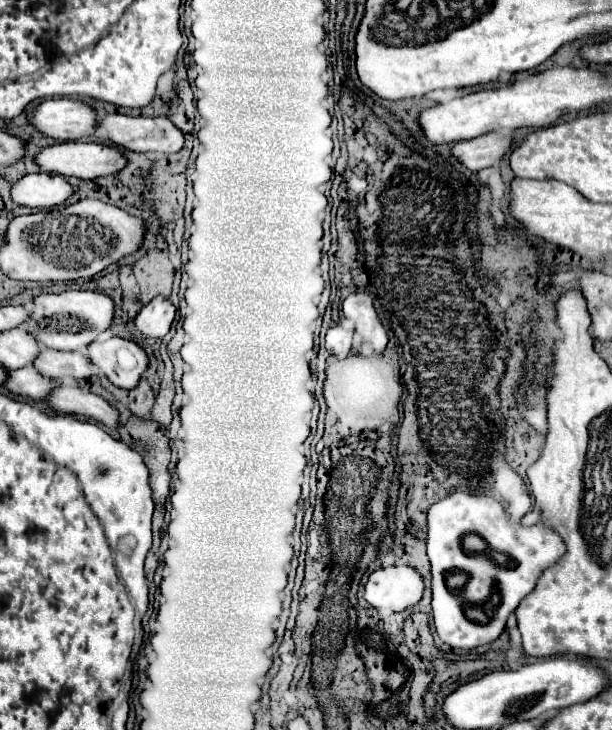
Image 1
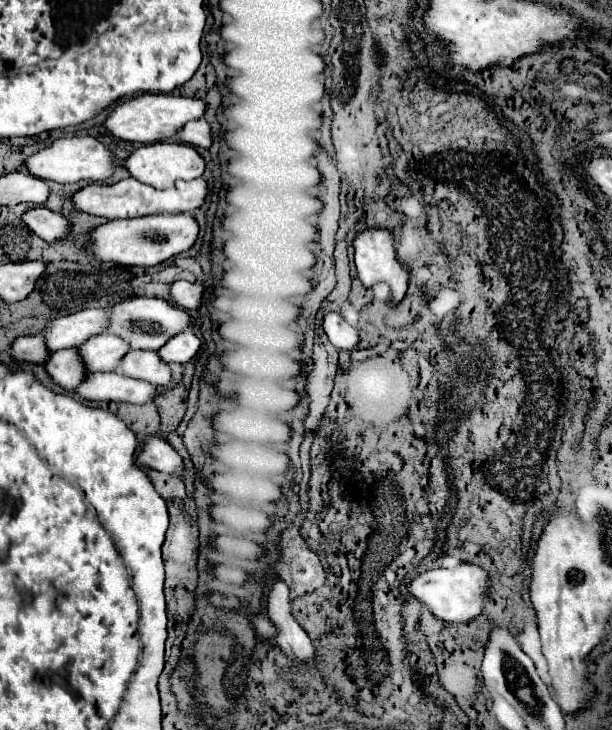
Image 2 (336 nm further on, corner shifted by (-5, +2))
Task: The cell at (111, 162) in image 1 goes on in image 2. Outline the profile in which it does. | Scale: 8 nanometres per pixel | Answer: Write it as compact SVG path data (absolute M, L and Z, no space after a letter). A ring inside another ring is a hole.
M166 141L164 143L144 145L144 147L136 149L130 157L126 157L124 167L128 169L128 173L134 179L138 179L138 181L142 181L146 185L158 187L158 189L174 185L174 181L178 181L178 179L186 179L186 181L198 179L204 173L204 161L196 153L194 147L184 145L184 143L166 143Z

